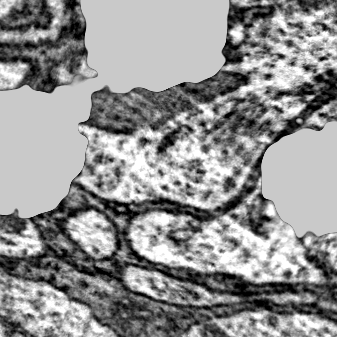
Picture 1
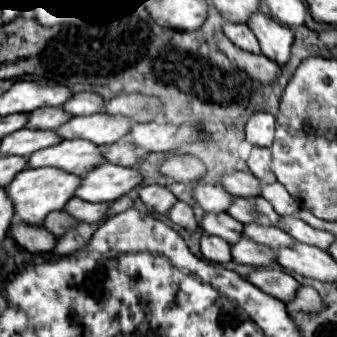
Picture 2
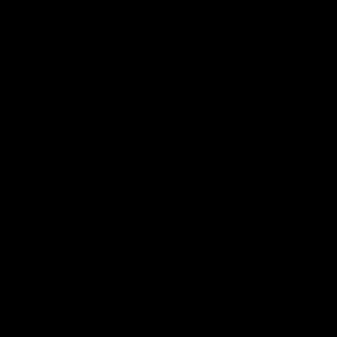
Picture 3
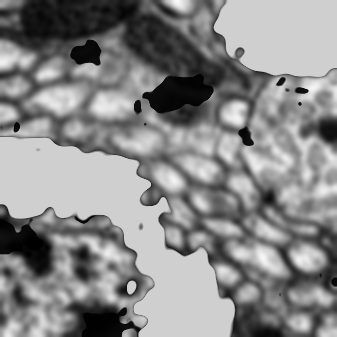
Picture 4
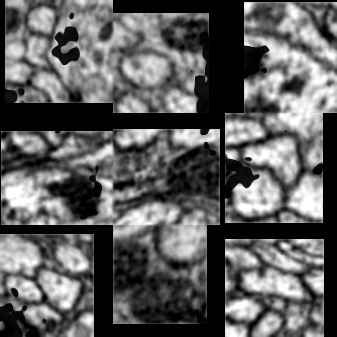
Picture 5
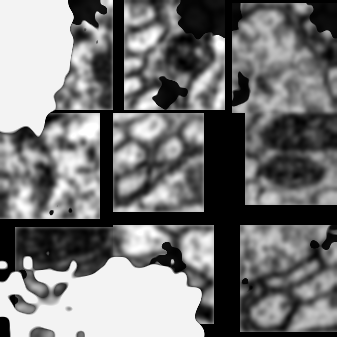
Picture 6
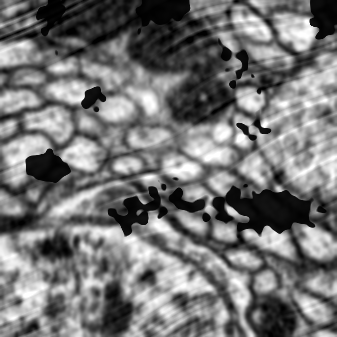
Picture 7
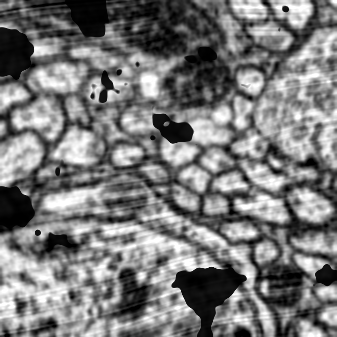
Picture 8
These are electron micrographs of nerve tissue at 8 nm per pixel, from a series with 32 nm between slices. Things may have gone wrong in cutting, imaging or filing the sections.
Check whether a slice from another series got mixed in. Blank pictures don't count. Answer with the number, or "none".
1

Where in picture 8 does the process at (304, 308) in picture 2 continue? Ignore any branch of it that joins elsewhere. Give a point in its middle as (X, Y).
(267, 252)

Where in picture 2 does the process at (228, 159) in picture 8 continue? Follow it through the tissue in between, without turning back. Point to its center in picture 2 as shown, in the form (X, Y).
(252, 211)

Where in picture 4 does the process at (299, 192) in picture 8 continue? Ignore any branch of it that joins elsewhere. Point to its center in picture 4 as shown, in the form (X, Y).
(307, 256)

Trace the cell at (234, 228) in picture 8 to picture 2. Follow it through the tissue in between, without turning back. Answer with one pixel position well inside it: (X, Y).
(281, 285)

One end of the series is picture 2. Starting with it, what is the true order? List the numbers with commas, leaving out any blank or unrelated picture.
2, 4, 5, 6, 7, 8

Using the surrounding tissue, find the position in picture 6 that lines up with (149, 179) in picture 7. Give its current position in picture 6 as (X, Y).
(176, 145)

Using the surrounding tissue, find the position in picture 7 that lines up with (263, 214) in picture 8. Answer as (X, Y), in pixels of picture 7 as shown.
(268, 243)

